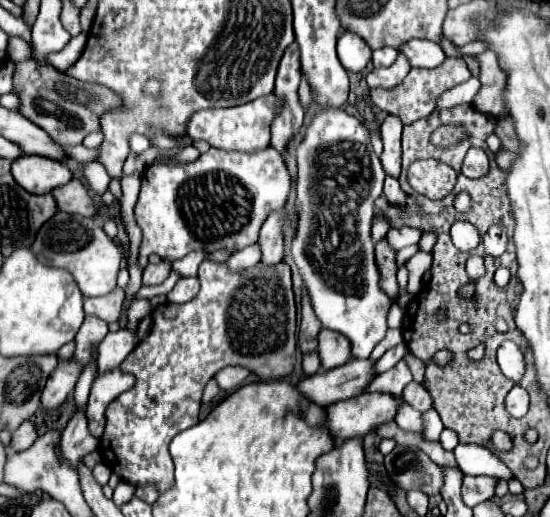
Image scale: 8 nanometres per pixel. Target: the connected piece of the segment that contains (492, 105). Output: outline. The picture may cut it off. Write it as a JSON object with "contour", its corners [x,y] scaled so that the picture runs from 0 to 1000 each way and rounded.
{"contour":[[[882,99],[871,110],[875,122],[875,176],[860,191],[860,203],[878,211],[882,219],[900,219],[915,222],[918,203],[915,203],[915,176],[922,164],[922,145],[907,126],[907,110],[896,99]]]}

